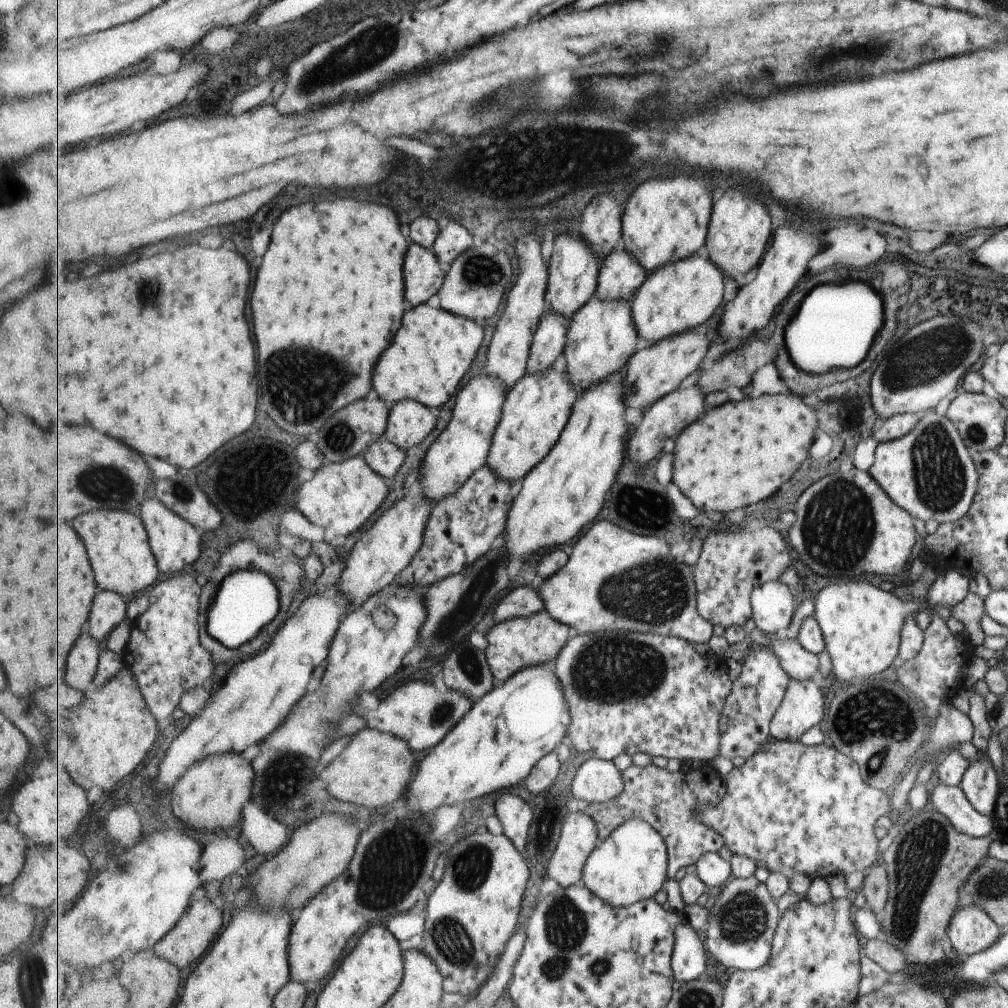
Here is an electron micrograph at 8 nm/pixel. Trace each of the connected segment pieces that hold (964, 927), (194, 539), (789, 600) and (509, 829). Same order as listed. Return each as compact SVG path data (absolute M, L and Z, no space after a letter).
M966 901L951 913L944 933L958 955L969 956L990 947L999 938L999 929L985 911Z
M151 493L151 498L147 498L147 502L141 506L139 514L149 533L159 570L165 576L179 575L181 570L185 570L187 566L191 566L193 562L197 562L201 558L203 550L201 550L200 530L175 511L167 508L167 505L155 497L154 493Z
M771 581L755 587L751 595L757 629L769 635L784 633L793 620L797 600L789 585Z
M502 795L495 802L495 814L500 818L504 833L515 841L519 850L525 848L529 840L529 828L533 824L533 808L521 796Z

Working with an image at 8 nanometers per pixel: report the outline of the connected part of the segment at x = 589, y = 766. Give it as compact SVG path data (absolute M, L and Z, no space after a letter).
M599 757L587 759L577 770L572 782L574 800L593 803L616 801L624 791L623 773L613 761Z

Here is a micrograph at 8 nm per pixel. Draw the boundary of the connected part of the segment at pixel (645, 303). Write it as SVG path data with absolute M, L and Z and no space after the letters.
M705 252L675 261L649 275L631 300L638 336L662 343L714 321L723 309L725 273Z

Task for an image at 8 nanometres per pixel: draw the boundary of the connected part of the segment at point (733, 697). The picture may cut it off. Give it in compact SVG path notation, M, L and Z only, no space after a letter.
M754 647L744 658L739 676L727 696L726 706L719 716L719 754L717 757L749 760L770 739L769 724L781 706L790 687L790 674L769 648Z

